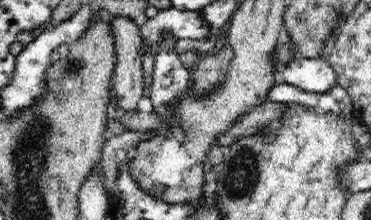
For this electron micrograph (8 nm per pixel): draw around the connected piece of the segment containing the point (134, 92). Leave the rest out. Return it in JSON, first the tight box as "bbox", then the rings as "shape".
{"bbox":[110,16,145,113],"shape":[[[110,16],[110,30],[116,52],[111,91],[120,107],[119,111],[132,113],[139,109],[138,101],[144,95],[143,54],[140,51],[145,43],[139,26],[130,17]]]}

